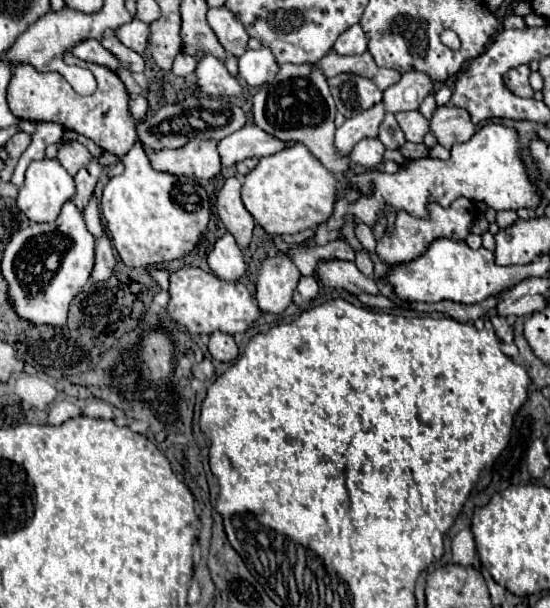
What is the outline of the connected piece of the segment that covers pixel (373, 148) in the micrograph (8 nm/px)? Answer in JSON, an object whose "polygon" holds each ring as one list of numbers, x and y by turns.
{"polygon":[[373,137,373,139,361,139,355,147,353,147,353,151,351,151,351,161,355,163,355,165,377,165,379,161,381,161,381,157,383,157,383,151,385,151,385,147,383,147,383,143,377,139,377,137]]}

